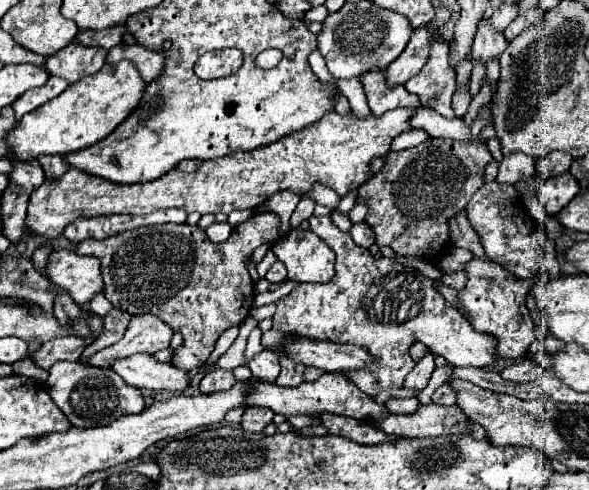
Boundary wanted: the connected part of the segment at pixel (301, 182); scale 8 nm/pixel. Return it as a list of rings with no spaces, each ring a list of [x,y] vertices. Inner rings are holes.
[[[397,108],[381,116],[361,118],[353,110],[345,116],[329,110],[321,120],[309,124],[301,132],[283,136],[275,144],[255,148],[251,152],[231,152],[225,158],[205,160],[195,172],[187,174],[177,168],[169,170],[161,178],[147,184],[115,184],[97,176],[87,176],[77,168],[69,168],[59,178],[47,178],[29,198],[27,206],[27,228],[31,234],[45,240],[63,236],[67,224],[75,218],[93,218],[105,214],[131,214],[143,216],[157,210],[181,208],[185,212],[215,214],[233,212],[245,208],[257,208],[271,194],[291,190],[305,196],[315,182],[327,184],[339,196],[365,184],[371,172],[373,158],[385,158],[391,152],[395,136],[411,130],[409,120],[417,108]]]

